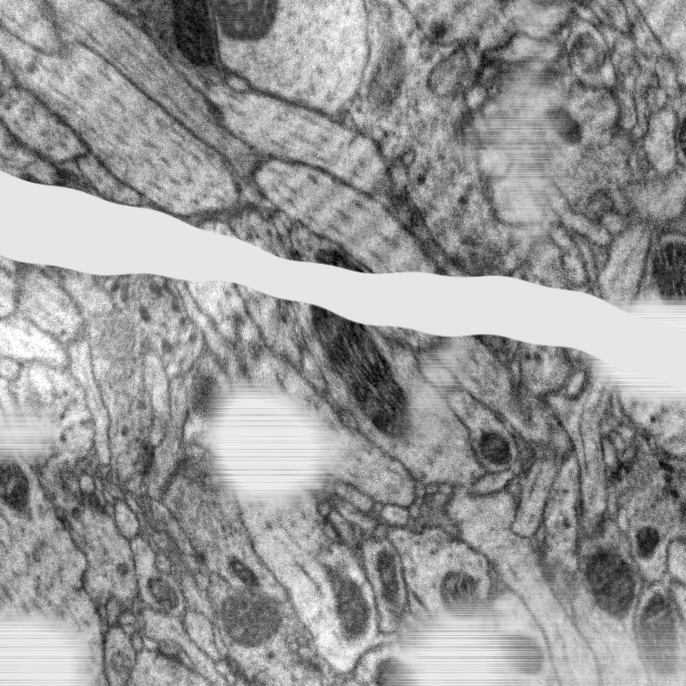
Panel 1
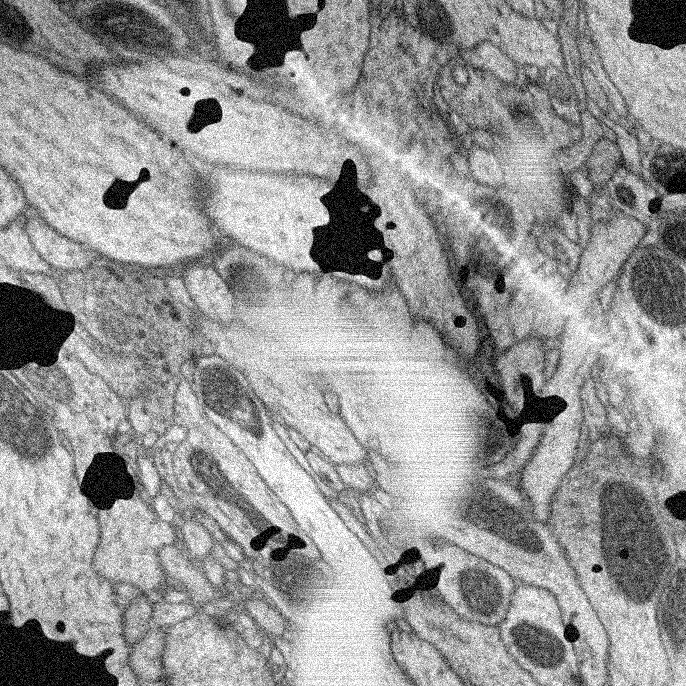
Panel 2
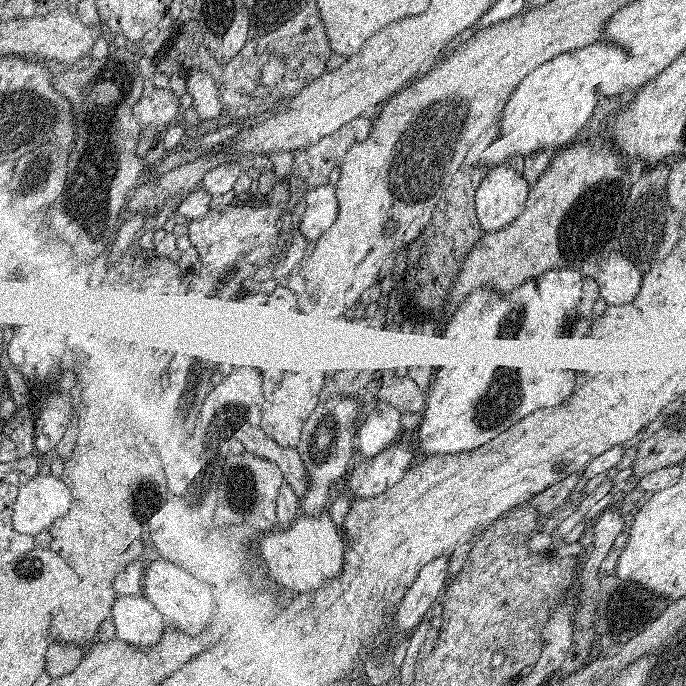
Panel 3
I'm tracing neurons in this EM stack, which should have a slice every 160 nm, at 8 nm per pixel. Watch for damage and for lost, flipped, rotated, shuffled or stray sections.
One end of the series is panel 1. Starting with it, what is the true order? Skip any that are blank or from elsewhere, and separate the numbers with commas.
1, 2, 3

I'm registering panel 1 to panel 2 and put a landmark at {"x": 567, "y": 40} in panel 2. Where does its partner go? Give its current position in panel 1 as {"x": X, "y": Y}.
{"x": 606, "y": 2}

